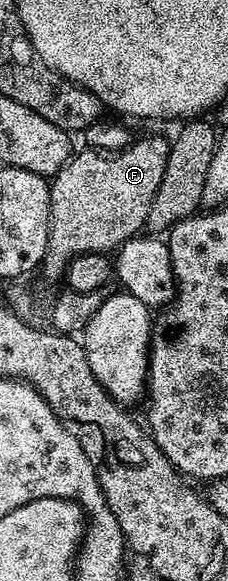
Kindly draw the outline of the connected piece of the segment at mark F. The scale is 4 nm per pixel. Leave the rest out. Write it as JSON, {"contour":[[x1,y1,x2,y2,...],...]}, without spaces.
{"contour":[[142,138,139,142,138,139,131,141,130,146,118,154,103,154,86,148,83,149,83,154,75,153,70,161,65,162,50,182,50,231,40,274,46,278,61,279,70,261,76,256,114,252,123,242,135,237,147,225,152,200,155,199,161,177,164,176,170,145,167,139]]}

